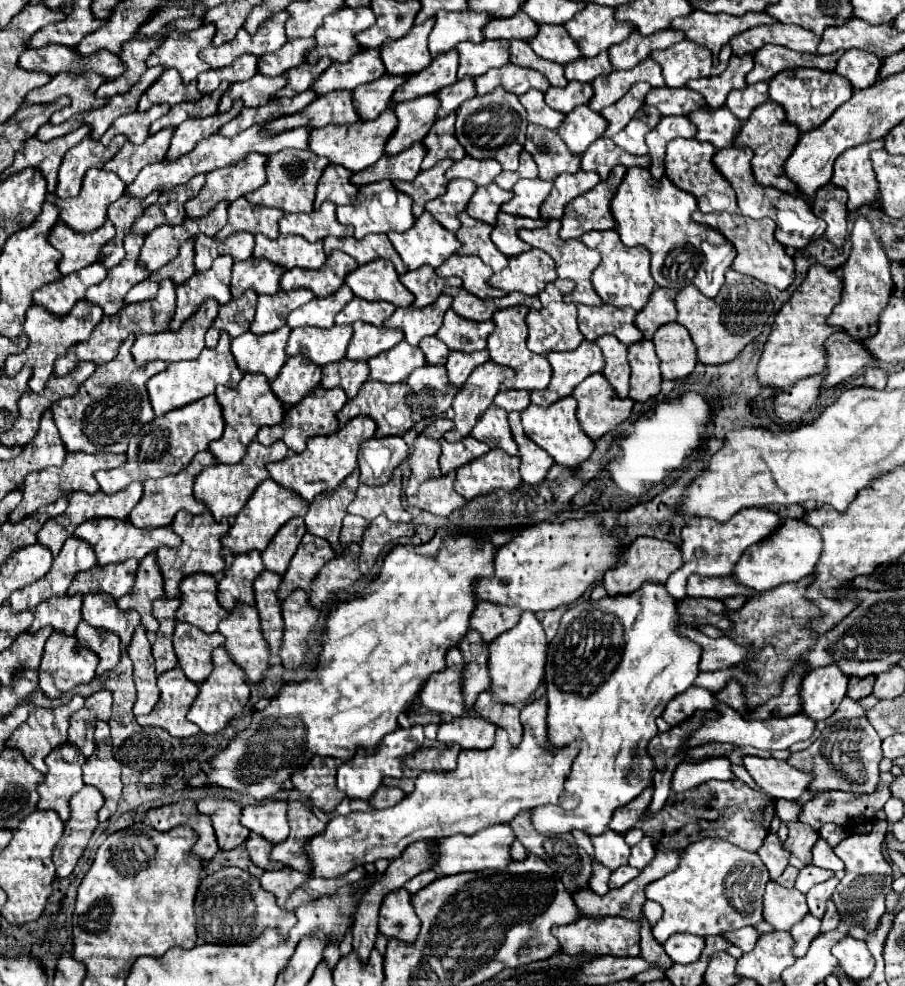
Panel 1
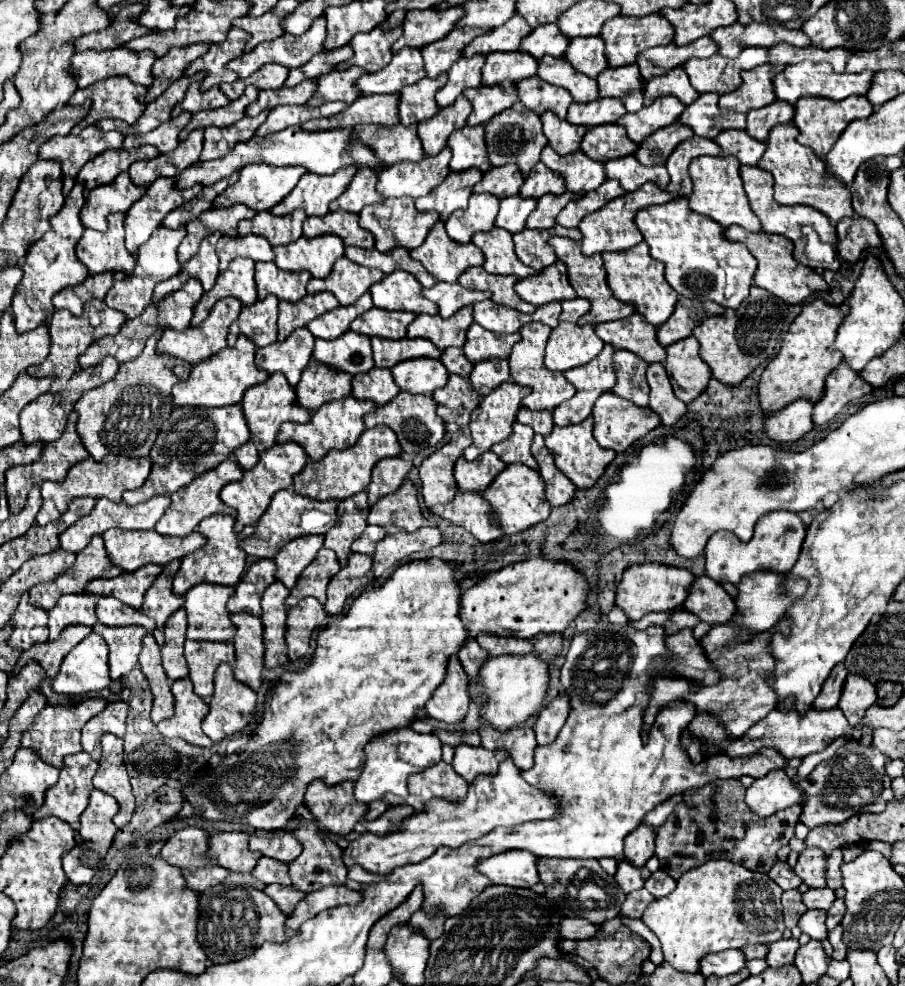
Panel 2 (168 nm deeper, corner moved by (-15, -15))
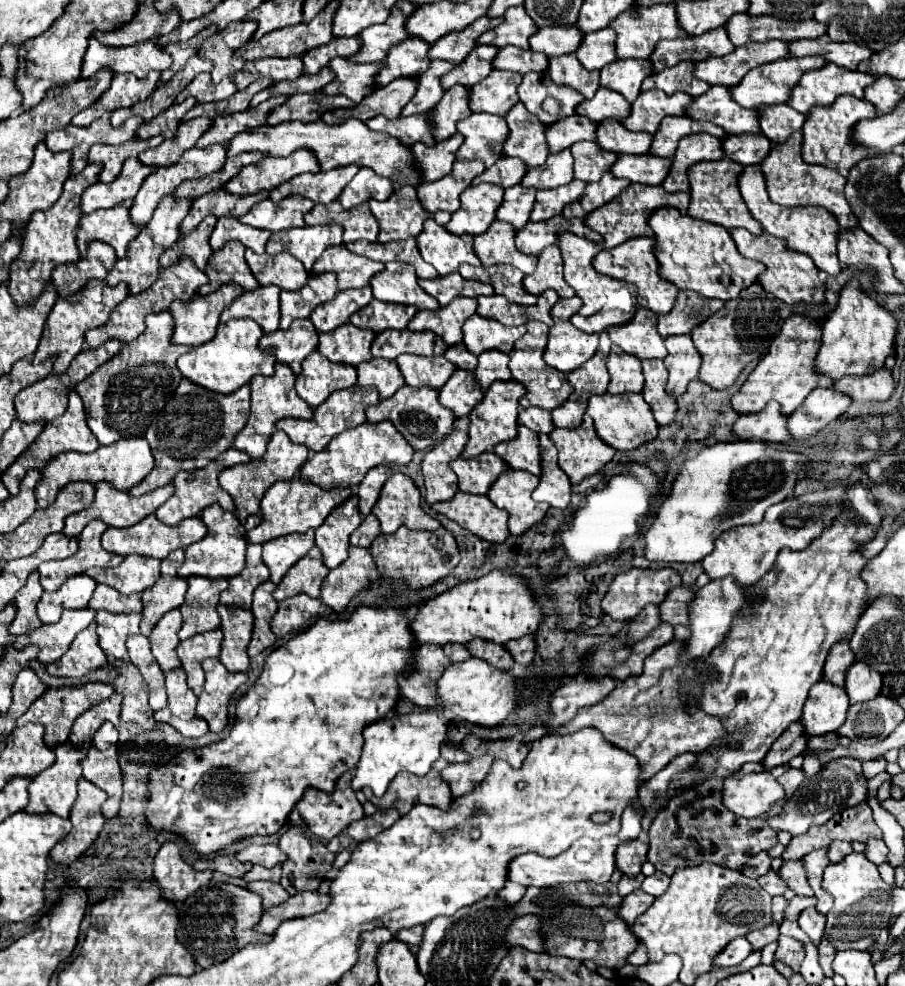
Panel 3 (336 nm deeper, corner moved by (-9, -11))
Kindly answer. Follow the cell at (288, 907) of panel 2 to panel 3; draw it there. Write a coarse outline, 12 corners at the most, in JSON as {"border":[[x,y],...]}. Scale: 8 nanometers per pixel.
{"border":[[250,882],[264,908],[278,906],[288,892],[276,882]]}

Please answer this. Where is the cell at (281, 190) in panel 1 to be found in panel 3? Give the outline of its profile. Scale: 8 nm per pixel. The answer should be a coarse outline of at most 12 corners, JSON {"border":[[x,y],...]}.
{"border":[[360,168],[298,174],[270,192],[272,202],[304,196],[334,202]]}

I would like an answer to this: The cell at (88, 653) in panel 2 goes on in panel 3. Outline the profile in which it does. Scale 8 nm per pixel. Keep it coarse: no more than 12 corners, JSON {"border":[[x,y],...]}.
{"border":[[92,622],[64,656],[48,666],[52,676],[80,678],[106,666]]}

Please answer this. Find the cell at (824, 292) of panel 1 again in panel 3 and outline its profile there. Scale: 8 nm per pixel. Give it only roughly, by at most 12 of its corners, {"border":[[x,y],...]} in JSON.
{"border":[[786,318],[768,354],[730,398],[738,414],[768,400],[790,416],[814,388],[822,330]]}

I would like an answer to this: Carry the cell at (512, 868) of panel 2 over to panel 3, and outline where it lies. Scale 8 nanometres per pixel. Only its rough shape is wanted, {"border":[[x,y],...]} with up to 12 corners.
{"border":[[622,812],[618,834],[580,838],[554,858],[518,856],[508,880],[550,888],[606,884],[616,848],[636,840],[642,816]]}

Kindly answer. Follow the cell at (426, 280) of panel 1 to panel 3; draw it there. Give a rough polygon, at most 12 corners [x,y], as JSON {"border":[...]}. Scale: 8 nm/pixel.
{"border":[[460,272],[420,280],[424,292],[446,306],[456,296],[494,294],[490,284]]}

